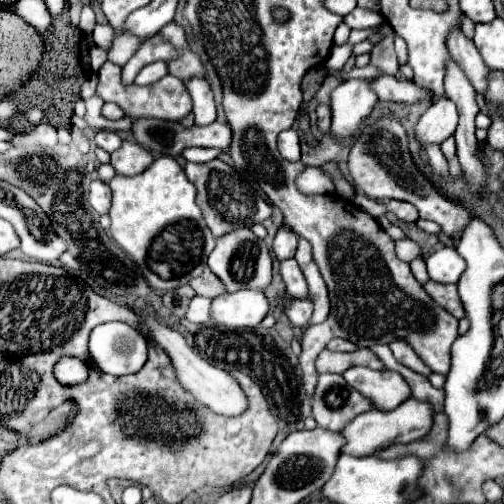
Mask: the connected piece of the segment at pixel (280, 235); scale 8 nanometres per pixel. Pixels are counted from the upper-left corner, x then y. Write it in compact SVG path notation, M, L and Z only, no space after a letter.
M279 228L279 232L275 234L275 240L273 240L273 252L279 260L285 260L285 258L293 258L295 256L295 248L297 248L297 240L299 236L289 230L289 228Z

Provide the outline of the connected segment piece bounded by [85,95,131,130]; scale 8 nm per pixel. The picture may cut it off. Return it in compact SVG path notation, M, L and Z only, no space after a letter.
M97 95L85 100L85 122L87 122L89 128L93 128L93 130L129 130L131 128L131 118L129 116L125 116L123 120L117 120L117 122L111 122L111 120L103 118L101 115L103 104L103 100Z

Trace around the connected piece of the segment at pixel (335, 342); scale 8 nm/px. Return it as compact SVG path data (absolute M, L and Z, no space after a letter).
M333 338L333 340L327 344L327 348L337 350L337 352L353 352L353 350L357 350L357 346L355 346L353 342L343 340L343 338Z

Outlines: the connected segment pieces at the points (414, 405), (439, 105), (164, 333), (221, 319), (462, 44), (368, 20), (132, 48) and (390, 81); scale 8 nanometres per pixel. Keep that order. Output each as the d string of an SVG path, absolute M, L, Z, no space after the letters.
M413 396L389 412L381 412L381 410L363 412L351 424L347 424L347 428L343 428L341 434L347 440L347 444L343 446L341 452L349 456L371 456L393 444L409 444L415 440L423 440L433 426L433 416L435 416L435 410L431 408L431 404L421 402Z
M439 98L417 122L415 140L421 148L441 144L443 140L453 136L455 128L457 128L457 106L447 98Z
M143 316L147 326L151 328L151 334L155 336L155 340L159 342L159 346L163 346L163 350L171 356L173 360L173 366L175 366L175 372L177 372L177 378L179 382L193 394L193 398L201 404L205 404L207 408L211 408L213 412L217 414L225 414L225 416L233 416L233 414L239 414L239 412L245 412L247 408L247 398L243 394L243 390L239 388L239 384L221 368L217 366L211 366L207 360L199 358L199 354L195 354L191 350L191 346L185 342L183 334L159 324L159 320L155 320L153 316Z
M259 290L221 294L211 302L211 322L221 330L255 328L269 314L269 302Z
M453 30L451 36L449 36L449 52L451 52L451 58L457 62L457 66L471 80L475 92L485 96L489 68L485 66L475 44L471 40L467 40L461 30Z
M355 8L351 14L345 16L345 24L353 30L363 30L363 28L375 28L383 22L381 14L375 14L371 10L363 10L363 8Z
M119 34L113 40L113 48L109 50L107 60L113 62L113 64L117 64L117 66L125 66L127 60L137 52L137 48L139 48L139 40L131 40L131 36Z
M377 76L371 80L371 90L379 96L379 100L389 100L389 102L403 102L403 104L413 104L425 96L431 96L431 92L415 86L415 82L409 80L399 80L395 76Z

